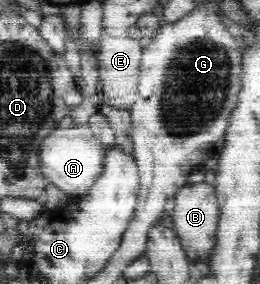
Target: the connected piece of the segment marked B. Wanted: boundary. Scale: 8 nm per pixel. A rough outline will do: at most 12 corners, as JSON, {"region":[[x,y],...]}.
{"region":[[185,183],[174,229],[191,261],[207,262],[219,217],[214,184]]}

